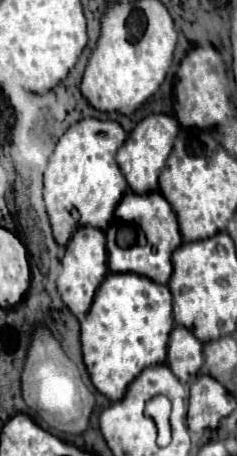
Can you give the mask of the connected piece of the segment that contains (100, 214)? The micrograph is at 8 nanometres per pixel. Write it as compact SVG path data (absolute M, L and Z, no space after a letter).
M83 119L71 125L59 139L45 171L43 197L55 241L61 247L71 241L79 227L107 229L113 219L113 209L117 209L117 201L121 201L127 191L125 175L115 161L117 149L125 143L125 137L127 133L115 121Z

